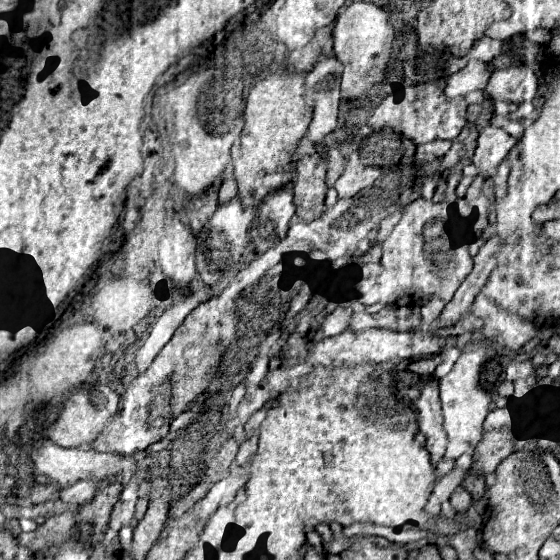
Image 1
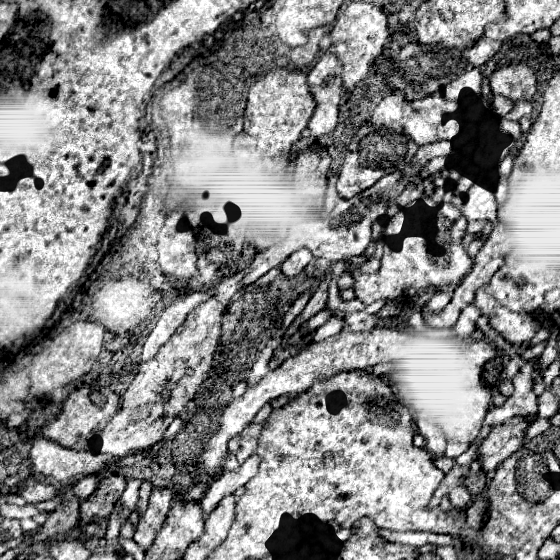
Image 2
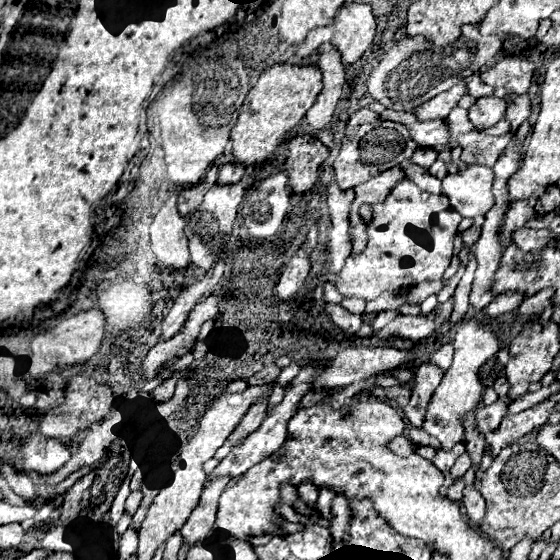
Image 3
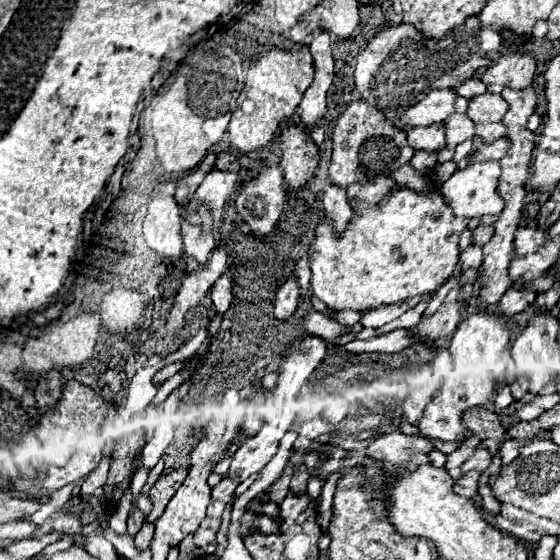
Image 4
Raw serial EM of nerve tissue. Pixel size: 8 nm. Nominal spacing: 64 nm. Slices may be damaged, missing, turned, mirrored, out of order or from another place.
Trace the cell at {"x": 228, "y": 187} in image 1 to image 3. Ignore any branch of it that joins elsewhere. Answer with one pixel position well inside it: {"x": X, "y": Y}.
{"x": 230, "y": 174}

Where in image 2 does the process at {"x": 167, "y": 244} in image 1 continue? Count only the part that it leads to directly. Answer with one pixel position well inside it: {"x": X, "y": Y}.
{"x": 177, "y": 255}

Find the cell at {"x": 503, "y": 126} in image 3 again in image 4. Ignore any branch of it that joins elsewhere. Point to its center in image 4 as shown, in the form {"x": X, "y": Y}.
{"x": 486, "y": 131}

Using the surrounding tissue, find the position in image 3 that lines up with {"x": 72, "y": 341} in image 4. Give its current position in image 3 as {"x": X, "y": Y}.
{"x": 77, "y": 331}

